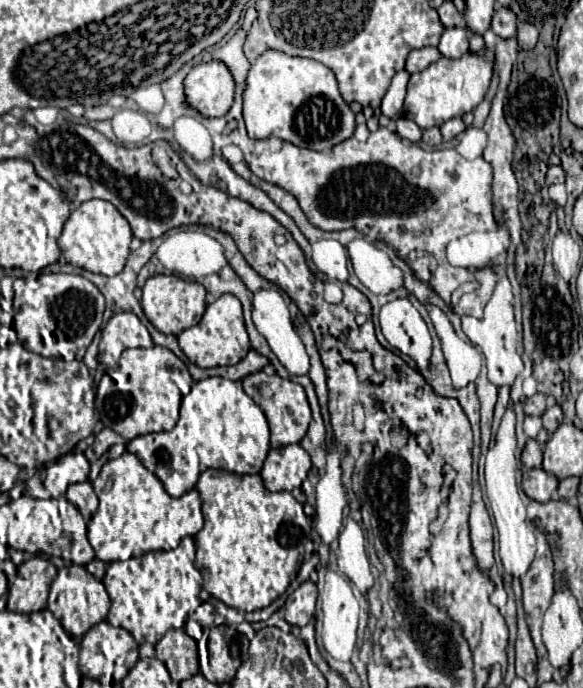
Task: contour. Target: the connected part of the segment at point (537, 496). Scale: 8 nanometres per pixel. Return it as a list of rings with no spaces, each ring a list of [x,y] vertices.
[[[532,468],[524,472],[522,478],[522,490],[530,500],[536,502],[548,502],[552,492],[558,488],[558,478],[544,472],[542,468]]]

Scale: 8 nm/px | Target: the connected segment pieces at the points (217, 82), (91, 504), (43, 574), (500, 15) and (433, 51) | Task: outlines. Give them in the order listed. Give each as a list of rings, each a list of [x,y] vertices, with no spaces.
[[[222,62],[198,64],[184,78],[184,96],[186,104],[202,116],[224,116],[234,100],[234,78]]]
[[[88,480],[68,486],[66,498],[68,498],[68,502],[72,502],[82,512],[82,516],[86,520],[98,510],[98,498],[96,498],[96,494],[92,490],[92,484]]]
[[[32,558],[17,568],[17,577],[8,589],[8,610],[32,614],[46,608],[48,590],[56,578],[56,566],[46,558]]]
[[[500,6],[496,12],[494,12],[494,18],[492,18],[492,32],[500,38],[516,38],[516,16],[512,14],[512,10]]]
[[[428,46],[428,48],[420,48],[420,50],[412,50],[406,58],[406,72],[414,74],[414,72],[422,72],[424,68],[428,68],[432,62],[436,62],[442,54],[438,52],[438,48]]]

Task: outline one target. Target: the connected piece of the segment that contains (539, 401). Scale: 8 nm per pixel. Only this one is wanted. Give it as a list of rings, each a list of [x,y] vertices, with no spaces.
[[[534,394],[524,404],[524,412],[530,416],[542,416],[544,410],[546,410],[546,396],[544,394]]]

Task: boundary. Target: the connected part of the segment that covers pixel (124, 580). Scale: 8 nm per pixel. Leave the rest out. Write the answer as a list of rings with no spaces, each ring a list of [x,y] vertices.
[[[186,536],[178,548],[148,552],[126,562],[110,562],[102,580],[112,600],[108,622],[128,630],[138,644],[156,644],[170,628],[184,628],[192,606],[198,606],[202,576],[194,566],[194,540]]]

